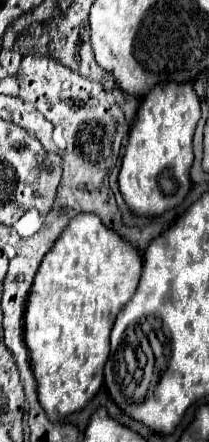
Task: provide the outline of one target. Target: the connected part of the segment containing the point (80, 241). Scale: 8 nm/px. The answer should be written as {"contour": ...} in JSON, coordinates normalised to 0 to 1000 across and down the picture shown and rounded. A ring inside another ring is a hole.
{"contour":[[[440,482],[364,486],[201,586],[124,686],[115,771],[144,794],[144,821],[182,867],[182,907],[239,952],[278,952],[354,930],[383,930],[488,876],[498,821],[526,794],[526,744],[565,704],[641,667],[670,618],[670,572],[555,523],[498,514],[478,491]]]}

